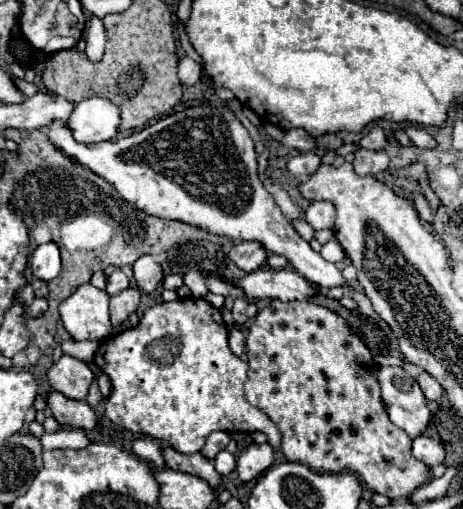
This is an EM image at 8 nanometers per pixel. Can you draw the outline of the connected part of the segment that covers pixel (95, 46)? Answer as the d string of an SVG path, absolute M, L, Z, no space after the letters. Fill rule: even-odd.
M90 16L88 28L86 28L86 56L90 60L100 60L100 56L104 54L104 44L106 44L104 24L98 16Z

